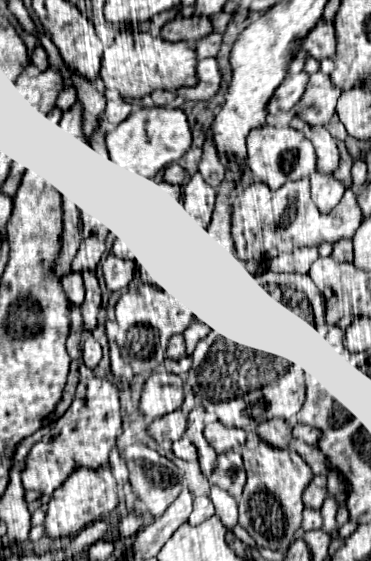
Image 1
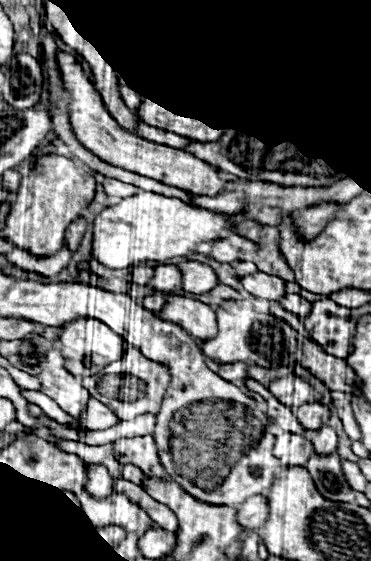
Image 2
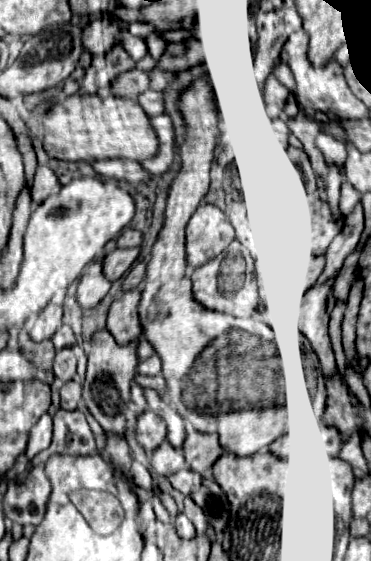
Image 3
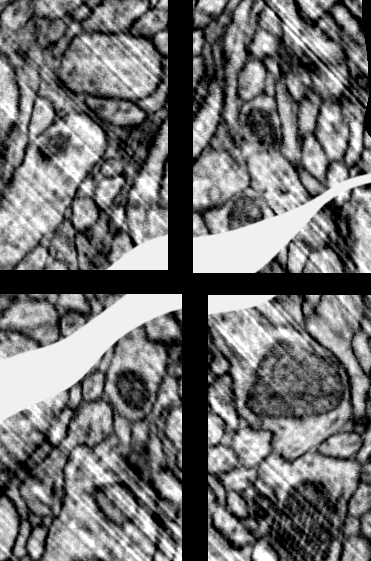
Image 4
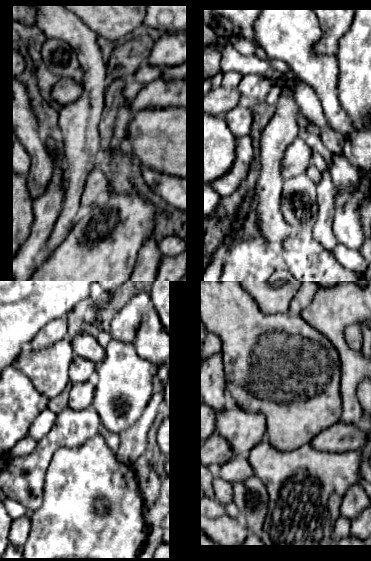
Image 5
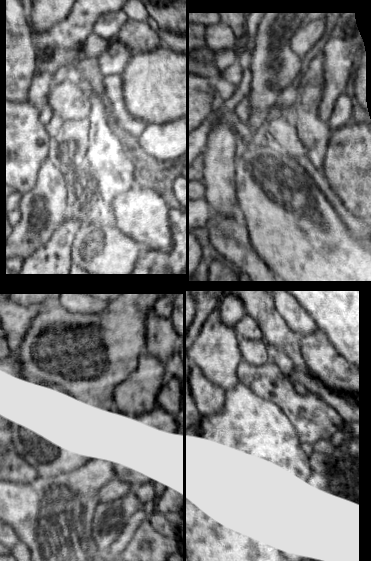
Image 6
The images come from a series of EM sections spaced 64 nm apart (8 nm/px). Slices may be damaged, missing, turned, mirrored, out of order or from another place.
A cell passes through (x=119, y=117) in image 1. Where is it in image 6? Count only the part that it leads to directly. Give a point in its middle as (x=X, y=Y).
(x=280, y=129)

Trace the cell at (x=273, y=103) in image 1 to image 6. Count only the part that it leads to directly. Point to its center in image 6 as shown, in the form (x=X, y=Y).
(x=70, y=102)

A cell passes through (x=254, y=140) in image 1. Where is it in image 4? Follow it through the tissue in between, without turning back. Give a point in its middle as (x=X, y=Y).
(x=216, y=176)

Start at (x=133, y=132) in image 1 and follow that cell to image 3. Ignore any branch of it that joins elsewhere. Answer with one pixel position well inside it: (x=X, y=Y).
(x=66, y=233)

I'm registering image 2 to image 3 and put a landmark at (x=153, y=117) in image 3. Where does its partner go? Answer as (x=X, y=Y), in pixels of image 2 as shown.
(x=10, y=256)

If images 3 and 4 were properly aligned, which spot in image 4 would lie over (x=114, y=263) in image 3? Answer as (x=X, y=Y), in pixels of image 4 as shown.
(x=98, y=193)

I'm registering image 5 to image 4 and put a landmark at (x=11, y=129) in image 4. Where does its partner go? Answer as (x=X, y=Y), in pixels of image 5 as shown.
(x=67, y=200)

